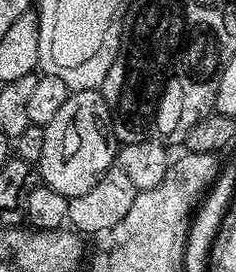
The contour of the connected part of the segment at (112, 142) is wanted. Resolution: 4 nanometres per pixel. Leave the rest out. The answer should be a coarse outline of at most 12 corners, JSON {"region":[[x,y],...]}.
{"region":[[73,91],[43,128],[42,184],[68,199],[114,166],[107,101]]}

